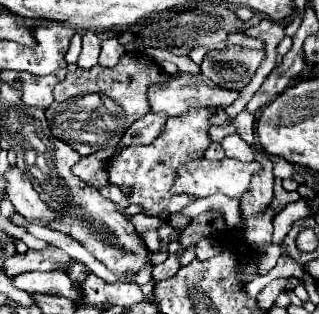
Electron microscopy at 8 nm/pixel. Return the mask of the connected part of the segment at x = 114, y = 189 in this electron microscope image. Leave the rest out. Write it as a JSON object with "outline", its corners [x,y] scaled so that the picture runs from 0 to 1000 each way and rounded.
{"outline":[[[332,589],[310,602],[313,618],[332,627],[335,634],[348,637],[361,650],[370,650],[376,659],[392,662],[404,653],[404,643],[373,596],[357,589]]]}

